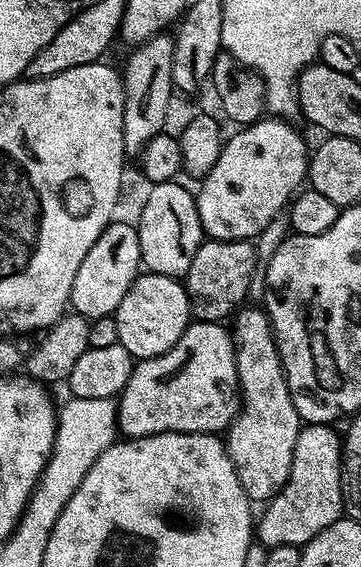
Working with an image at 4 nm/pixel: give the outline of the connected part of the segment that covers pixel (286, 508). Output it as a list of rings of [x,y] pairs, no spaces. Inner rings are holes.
[[[306,423],[295,442],[295,454],[291,462],[291,474],[283,487],[275,493],[273,499],[264,505],[265,513],[260,513],[255,524],[255,536],[266,549],[275,546],[304,546],[311,542],[327,526],[342,519],[345,506],[345,493],[341,491],[341,466],[343,463],[343,440],[329,424]]]

